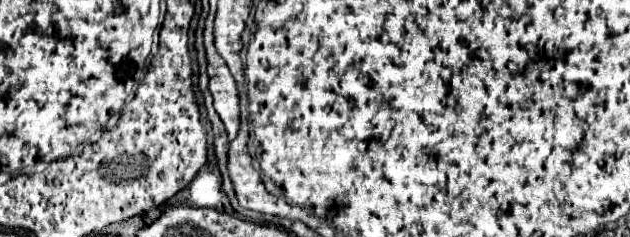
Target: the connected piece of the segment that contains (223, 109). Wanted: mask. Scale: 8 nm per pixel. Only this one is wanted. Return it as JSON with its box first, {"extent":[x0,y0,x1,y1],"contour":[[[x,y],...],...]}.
{"extent":[205,17,239,141],"contour":[[[207,17],[205,23],[205,49],[207,49],[207,73],[209,73],[209,91],[215,99],[215,109],[221,117],[221,121],[227,127],[227,135],[229,141],[233,141],[237,137],[239,131],[239,91],[235,85],[235,79],[227,67],[227,63],[219,57],[217,49],[215,49],[215,37],[213,37],[213,21],[211,17]]]}

